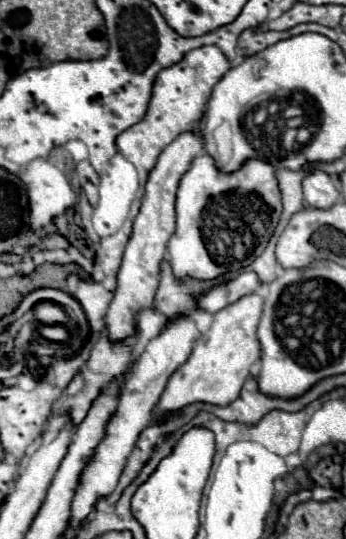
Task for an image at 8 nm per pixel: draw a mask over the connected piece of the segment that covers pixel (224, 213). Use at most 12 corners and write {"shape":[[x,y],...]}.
{"shape":[[193,160],[169,240],[175,278],[247,268],[281,216],[275,170]]}

